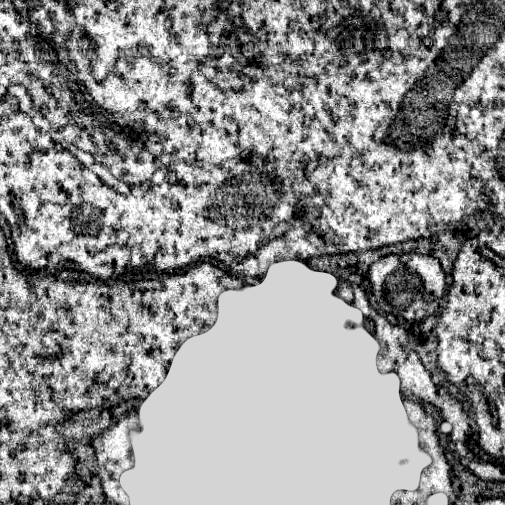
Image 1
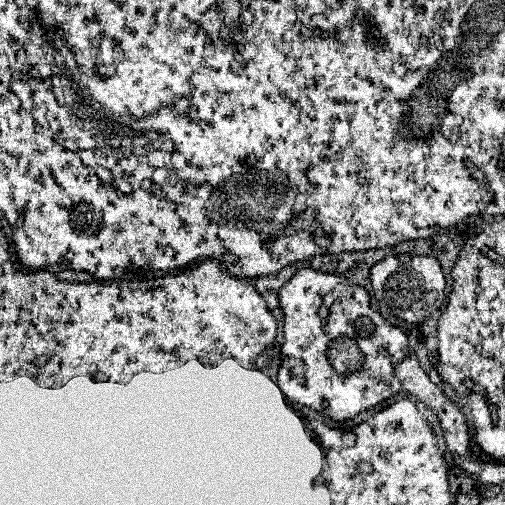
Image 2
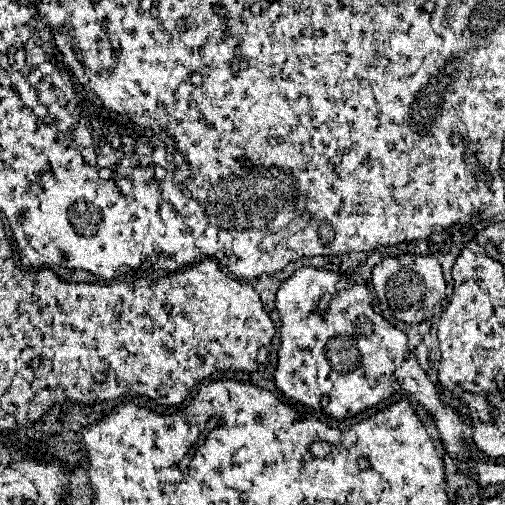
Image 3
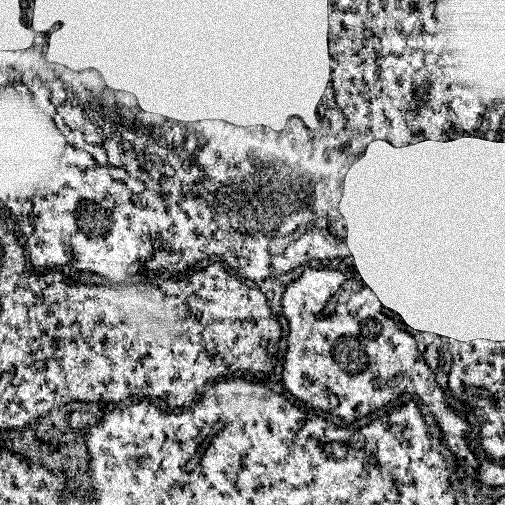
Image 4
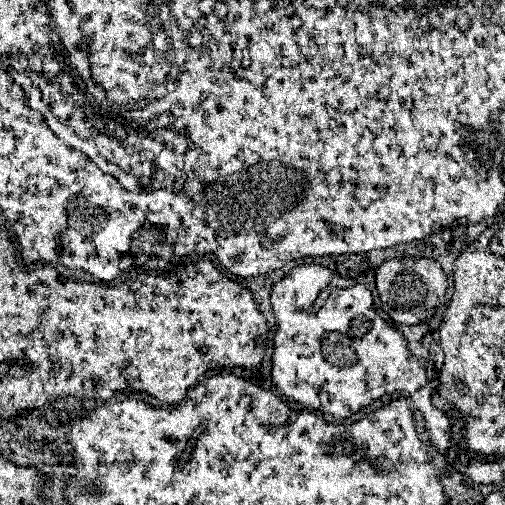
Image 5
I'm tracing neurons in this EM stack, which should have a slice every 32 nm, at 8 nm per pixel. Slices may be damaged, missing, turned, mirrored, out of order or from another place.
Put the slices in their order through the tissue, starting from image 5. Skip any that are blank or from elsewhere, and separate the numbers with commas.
5, 4, 3, 2, 1

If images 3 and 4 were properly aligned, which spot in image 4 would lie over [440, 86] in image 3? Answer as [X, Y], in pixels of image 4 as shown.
[431, 84]

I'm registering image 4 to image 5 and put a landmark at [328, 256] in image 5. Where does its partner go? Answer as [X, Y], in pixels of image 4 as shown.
[337, 258]

